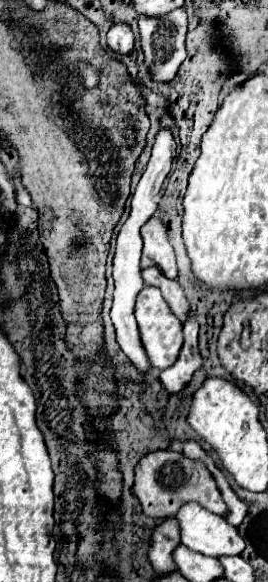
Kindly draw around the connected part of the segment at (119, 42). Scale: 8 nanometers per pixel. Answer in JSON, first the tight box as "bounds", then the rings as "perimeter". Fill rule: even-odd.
{"bounds":[107,23,133,55],"perimeter":[[[117,23],[107,33],[107,45],[117,55],[131,55],[133,53],[133,31],[125,23]]]}

